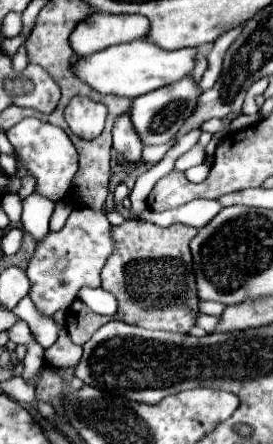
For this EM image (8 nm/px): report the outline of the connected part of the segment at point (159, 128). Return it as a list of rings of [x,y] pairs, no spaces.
[[[187,75],[185,79],[171,83],[169,87],[161,87],[157,91],[151,91],[149,95],[137,97],[131,105],[129,117],[131,117],[131,123],[133,123],[139,139],[143,141],[143,145],[167,143],[179,131],[179,127],[185,123],[185,119],[193,113],[199,93],[201,93],[201,89],[193,83],[191,75]]]

